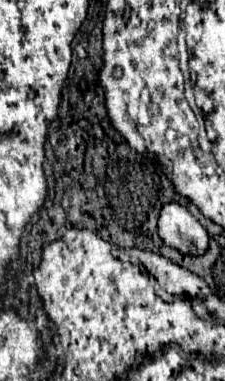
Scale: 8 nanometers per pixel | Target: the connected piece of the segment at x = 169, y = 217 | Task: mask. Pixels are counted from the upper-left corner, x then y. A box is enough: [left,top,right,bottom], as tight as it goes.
[159,202,209,256]

